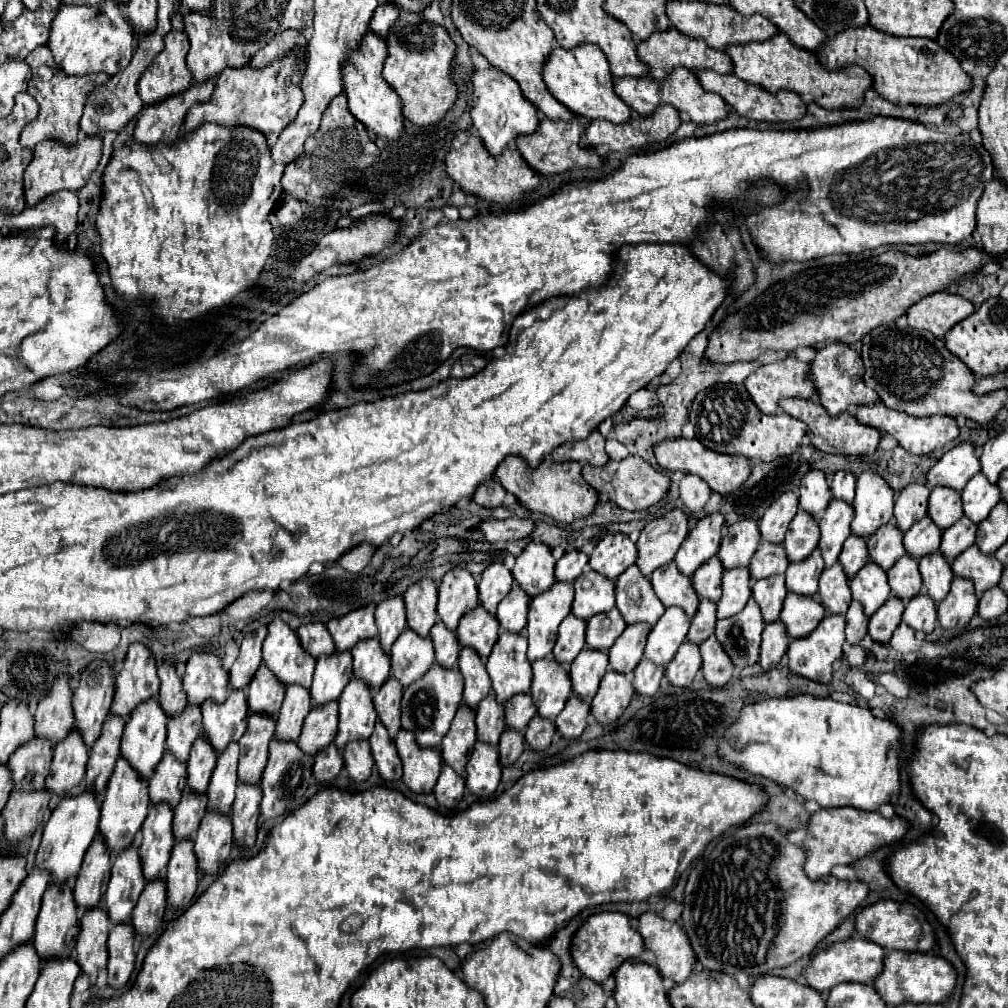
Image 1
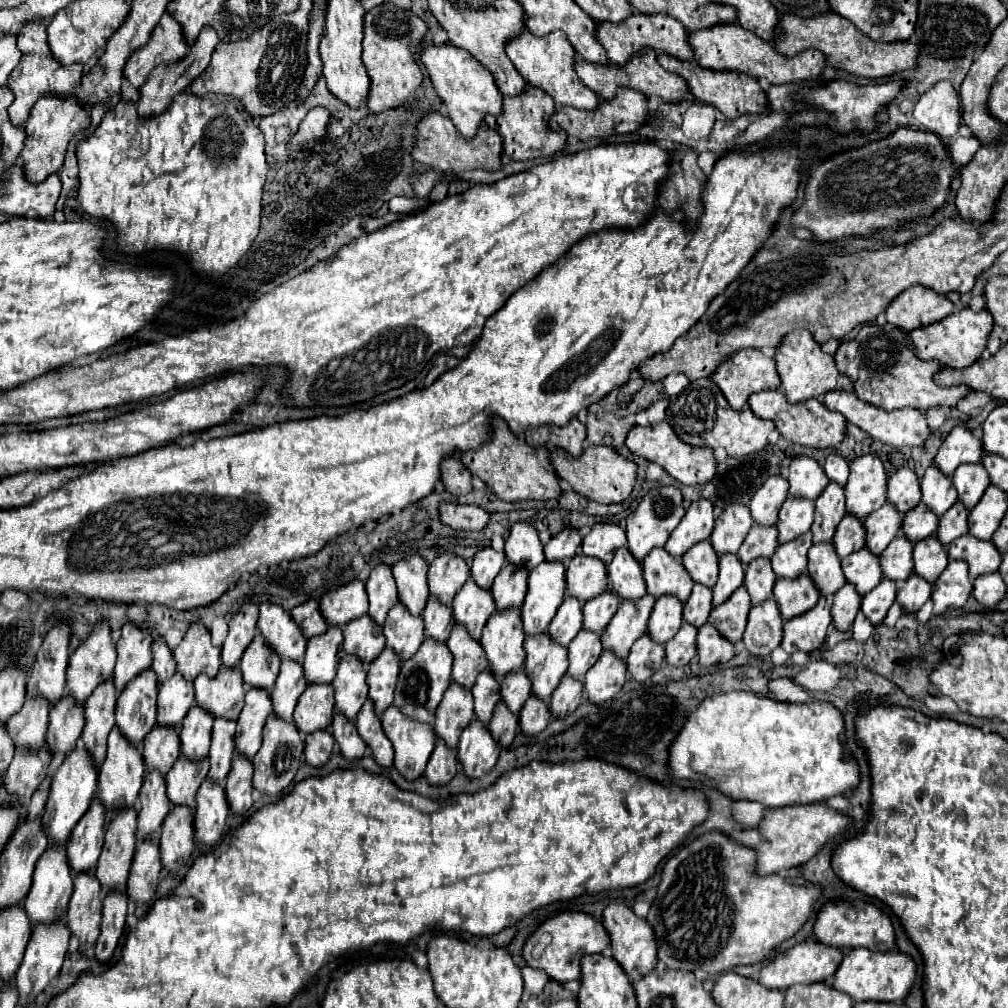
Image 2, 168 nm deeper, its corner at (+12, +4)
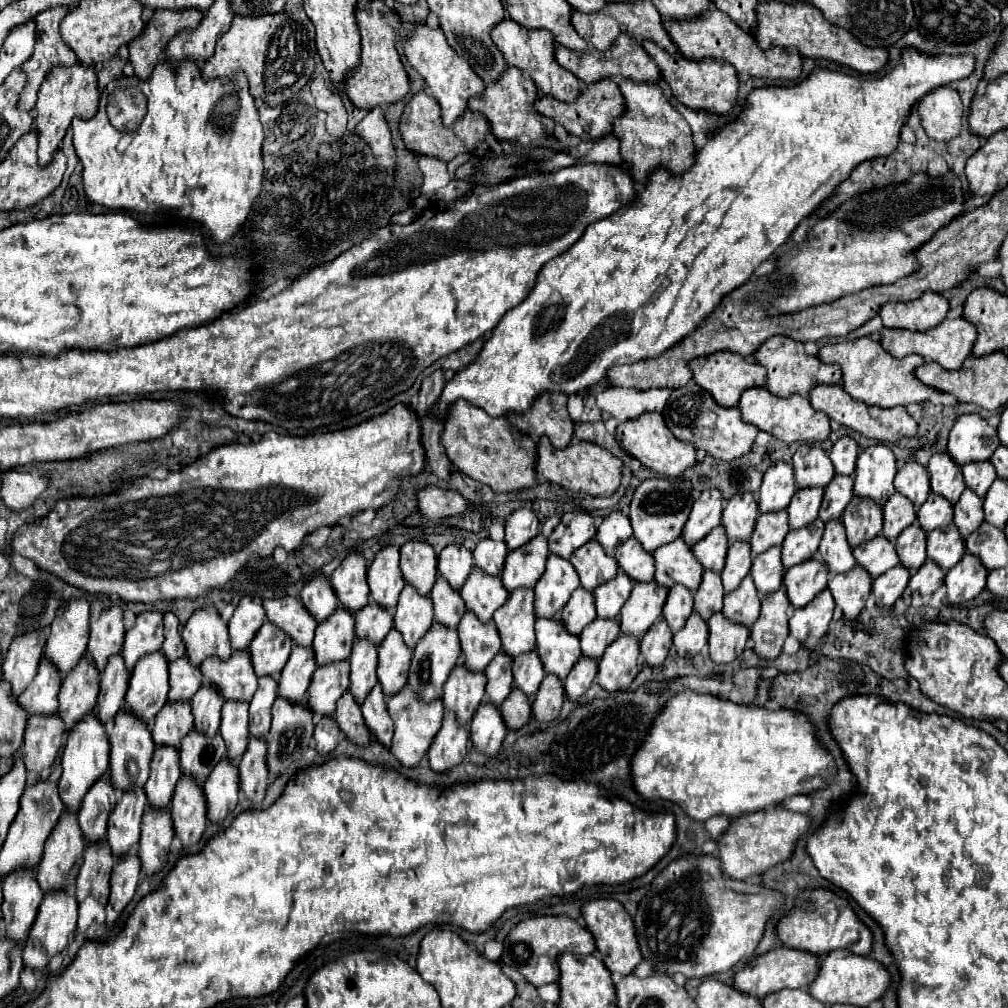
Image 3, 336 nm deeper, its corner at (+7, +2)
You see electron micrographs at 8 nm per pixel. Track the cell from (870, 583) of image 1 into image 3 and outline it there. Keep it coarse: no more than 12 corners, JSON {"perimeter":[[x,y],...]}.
{"perimeter":[[883,536],[855,546],[857,564],[873,580],[899,564],[893,542]]}

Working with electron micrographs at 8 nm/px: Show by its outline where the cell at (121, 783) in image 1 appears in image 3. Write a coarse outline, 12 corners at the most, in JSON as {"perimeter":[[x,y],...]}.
{"perimeter":[[121,708],[109,770],[123,792],[145,786],[155,750],[147,724]]}

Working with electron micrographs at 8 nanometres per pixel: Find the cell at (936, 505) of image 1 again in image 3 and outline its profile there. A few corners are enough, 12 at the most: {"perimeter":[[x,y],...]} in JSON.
{"perimeter":[[947,454],[929,460],[931,490],[957,502],[967,488]]}

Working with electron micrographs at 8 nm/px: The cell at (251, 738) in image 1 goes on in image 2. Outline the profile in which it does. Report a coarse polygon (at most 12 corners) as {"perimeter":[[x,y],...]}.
{"perimeter":[[250,688],[236,728],[236,752],[248,760],[262,744],[272,702]]}

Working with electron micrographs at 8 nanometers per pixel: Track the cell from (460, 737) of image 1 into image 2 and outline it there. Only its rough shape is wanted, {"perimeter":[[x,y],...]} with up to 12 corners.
{"perimeter":[[452,682],[438,706],[434,732],[456,750],[474,720],[470,690]]}

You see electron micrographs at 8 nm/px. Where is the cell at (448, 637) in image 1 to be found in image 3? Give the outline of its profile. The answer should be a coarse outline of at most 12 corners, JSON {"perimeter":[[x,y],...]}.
{"perimeter":[[437,578],[431,598],[435,620],[455,628],[465,602],[445,578]]}

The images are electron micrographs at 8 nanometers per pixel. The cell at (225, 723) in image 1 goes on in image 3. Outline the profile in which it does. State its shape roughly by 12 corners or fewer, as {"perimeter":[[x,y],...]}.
{"perimeter":[[247,650],[207,658],[203,680],[227,700],[251,700],[257,676]]}

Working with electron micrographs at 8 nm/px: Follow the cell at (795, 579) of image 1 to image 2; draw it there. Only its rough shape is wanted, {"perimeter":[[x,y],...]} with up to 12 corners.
{"perimeter":[[810,532],[780,544],[770,558],[778,578],[806,574]]}

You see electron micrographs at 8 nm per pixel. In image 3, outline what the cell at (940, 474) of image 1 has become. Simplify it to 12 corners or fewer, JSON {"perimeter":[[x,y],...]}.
{"perimeter":[[963,414],[949,434],[957,464],[989,460],[997,428],[979,414]]}

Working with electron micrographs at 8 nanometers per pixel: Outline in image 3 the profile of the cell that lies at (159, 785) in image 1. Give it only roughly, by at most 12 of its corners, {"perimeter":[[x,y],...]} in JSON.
{"perimeter":[[169,702],[151,732],[155,744],[179,746],[193,730],[189,702]]}

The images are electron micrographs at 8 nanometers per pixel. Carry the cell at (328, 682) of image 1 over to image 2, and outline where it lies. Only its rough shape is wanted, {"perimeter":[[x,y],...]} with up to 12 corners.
{"perimeter":[[342,628],[308,640],[308,684],[330,684],[342,656]]}

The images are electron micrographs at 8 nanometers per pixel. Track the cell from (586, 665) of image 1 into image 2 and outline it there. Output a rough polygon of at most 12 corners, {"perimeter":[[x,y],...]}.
{"perimeter":[[578,632],[568,646],[568,676],[582,680],[602,654],[600,634]]}

